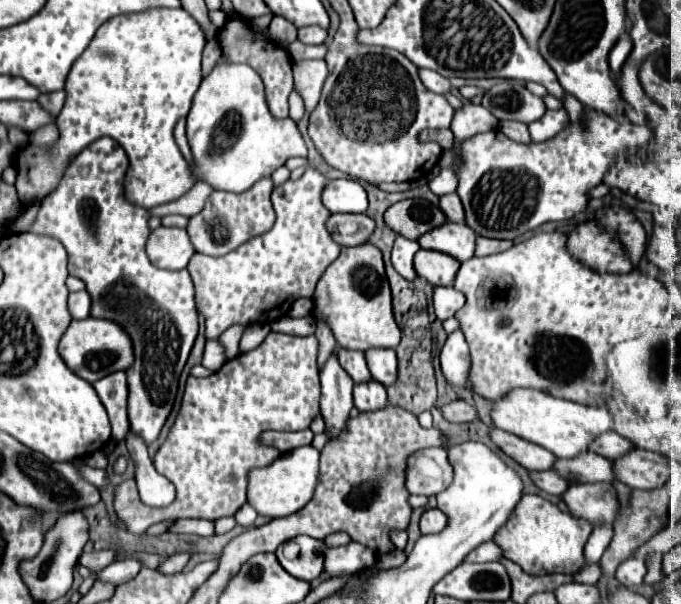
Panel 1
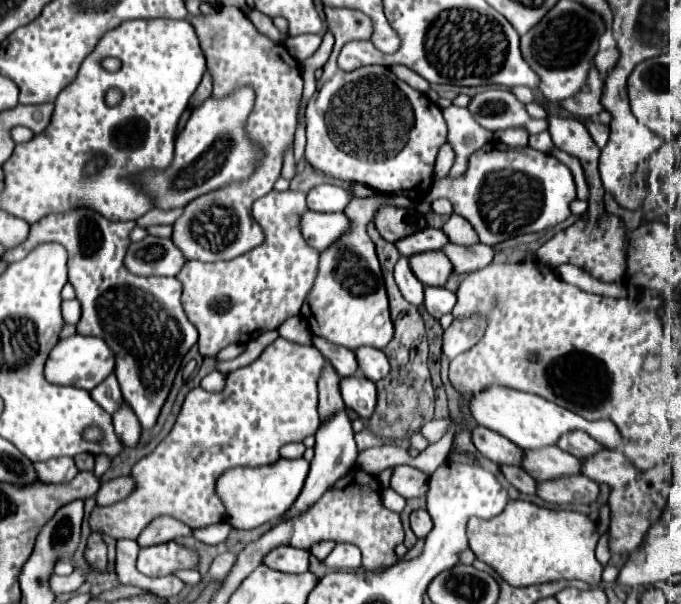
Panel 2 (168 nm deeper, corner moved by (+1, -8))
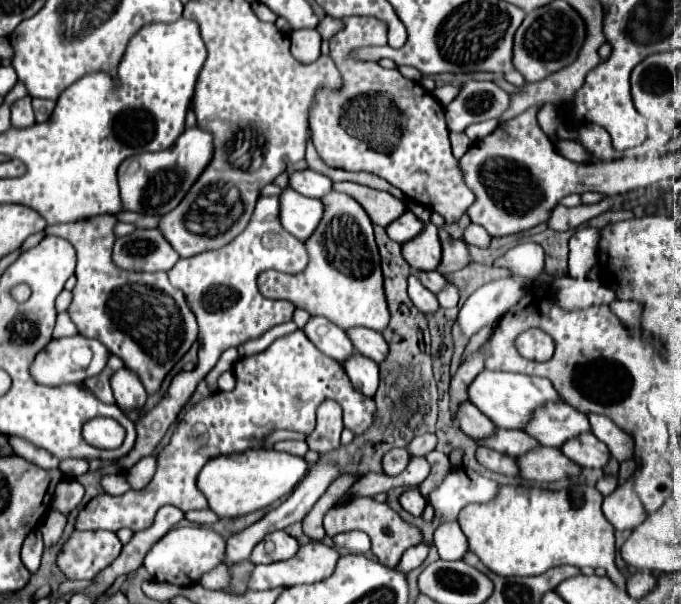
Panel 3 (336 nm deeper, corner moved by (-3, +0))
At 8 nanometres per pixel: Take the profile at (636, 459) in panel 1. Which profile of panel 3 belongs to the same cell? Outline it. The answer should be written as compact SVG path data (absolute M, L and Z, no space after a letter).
M592 433L580 435L580 439L572 439L572 443L566 443L564 447L560 447L560 451L580 467L590 469L604 469L612 459L608 447Z

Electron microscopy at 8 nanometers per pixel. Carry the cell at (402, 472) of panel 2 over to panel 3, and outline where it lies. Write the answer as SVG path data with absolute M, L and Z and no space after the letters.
M392 449L382 459L382 469L386 475L400 475L408 467L408 451L406 449Z

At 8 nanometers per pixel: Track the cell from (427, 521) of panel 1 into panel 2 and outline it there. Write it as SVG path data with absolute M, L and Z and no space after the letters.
M424 509L414 511L410 515L410 527L412 527L416 537L426 537L430 533L430 529L432 529L432 519L430 519L428 511L424 511Z

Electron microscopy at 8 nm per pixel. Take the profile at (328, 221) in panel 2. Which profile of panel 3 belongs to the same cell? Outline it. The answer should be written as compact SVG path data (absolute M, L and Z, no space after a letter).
M284 189L280 195L280 219L288 233L300 241L310 239L324 215L324 203L320 199L310 199L294 189Z

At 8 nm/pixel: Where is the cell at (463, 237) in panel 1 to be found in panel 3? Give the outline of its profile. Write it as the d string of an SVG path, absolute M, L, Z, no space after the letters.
M406 211L400 219L396 219L396 223L388 225L388 237L392 237L396 243L406 243L408 239L414 239L416 235L420 235L424 231L424 223L412 213Z

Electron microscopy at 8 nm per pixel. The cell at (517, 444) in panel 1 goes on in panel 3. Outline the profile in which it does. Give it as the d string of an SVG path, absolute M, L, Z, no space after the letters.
M470 401L464 407L460 407L460 411L458 411L458 423L460 423L460 429L468 437L472 437L476 441L490 439L498 431L496 425L486 415L482 415Z

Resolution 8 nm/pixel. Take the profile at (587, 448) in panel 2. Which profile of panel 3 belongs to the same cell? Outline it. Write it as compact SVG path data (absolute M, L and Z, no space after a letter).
M564 401L544 407L544 411L536 415L536 423L528 429L530 435L536 435L536 439L548 447L562 447L566 441L588 431L588 417Z

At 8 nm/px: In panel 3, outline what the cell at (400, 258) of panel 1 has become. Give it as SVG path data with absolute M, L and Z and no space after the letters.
M412 271L410 277L408 277L408 295L412 299L412 303L422 311L422 313L432 313L436 311L440 305L438 305L438 299L432 291L428 291L420 279L418 279L418 271Z

